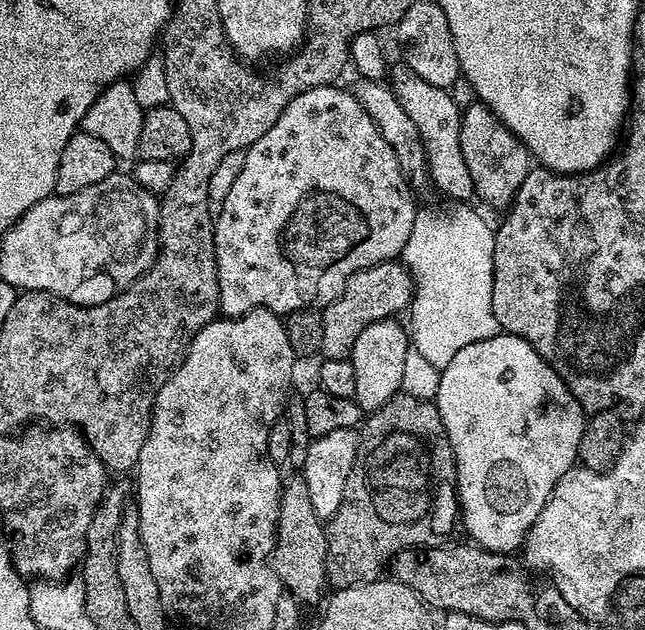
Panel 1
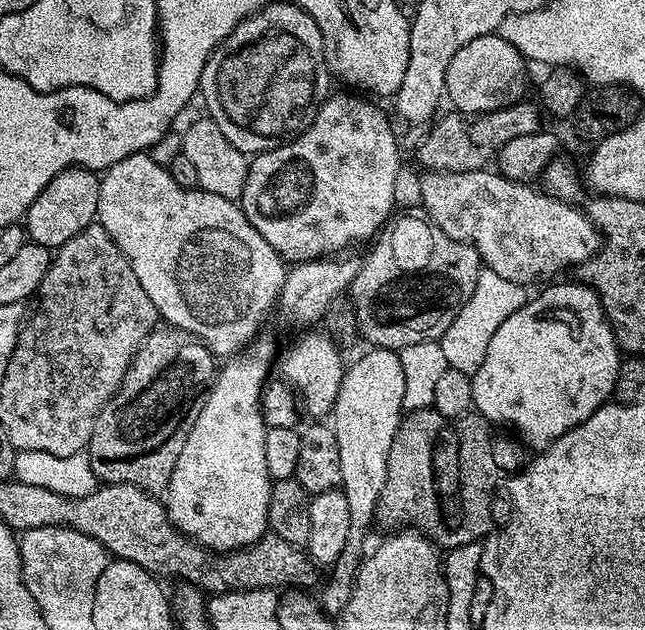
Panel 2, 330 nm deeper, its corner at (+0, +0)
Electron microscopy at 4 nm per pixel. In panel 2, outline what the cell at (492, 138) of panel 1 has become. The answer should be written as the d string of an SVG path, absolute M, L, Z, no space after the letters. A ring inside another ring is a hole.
M499 33L474 38L462 46L447 66L445 95L457 113L467 116L484 114L512 106L525 99L528 88L528 62L523 51Z

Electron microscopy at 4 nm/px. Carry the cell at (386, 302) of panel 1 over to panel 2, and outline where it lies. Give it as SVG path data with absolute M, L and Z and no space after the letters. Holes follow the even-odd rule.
M423 215L398 216L375 237L368 257L360 260L360 269L350 289L350 299L360 327L359 335L363 339L365 336L369 345L393 350L414 346L414 342L439 341L446 334L450 322L458 318L458 310L462 310L470 294L474 294L482 267L478 250L450 238Z

